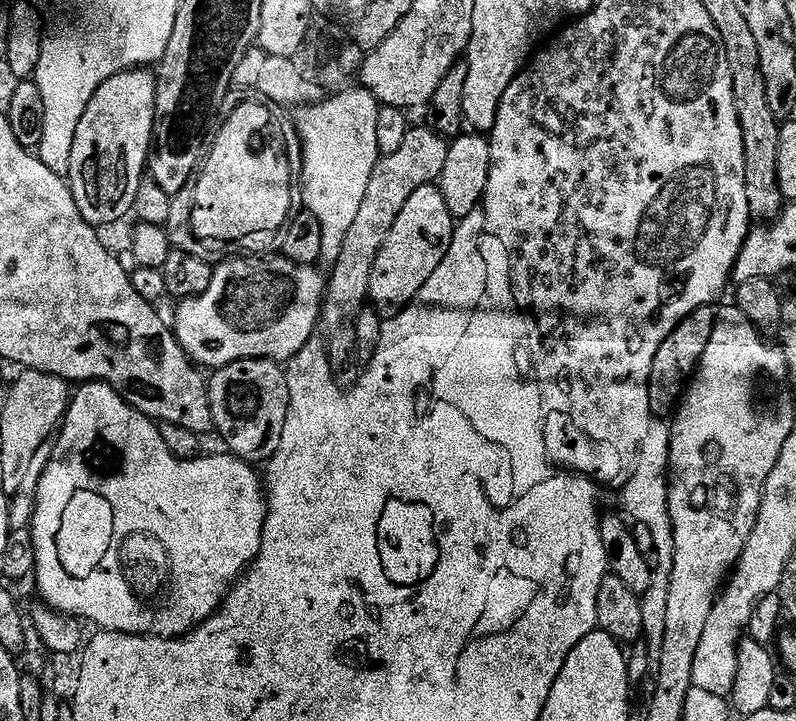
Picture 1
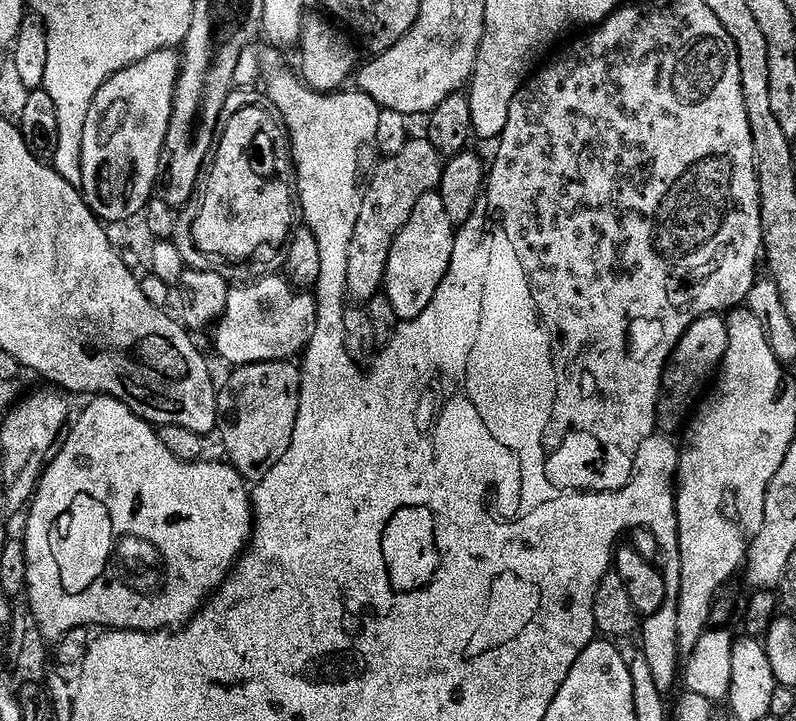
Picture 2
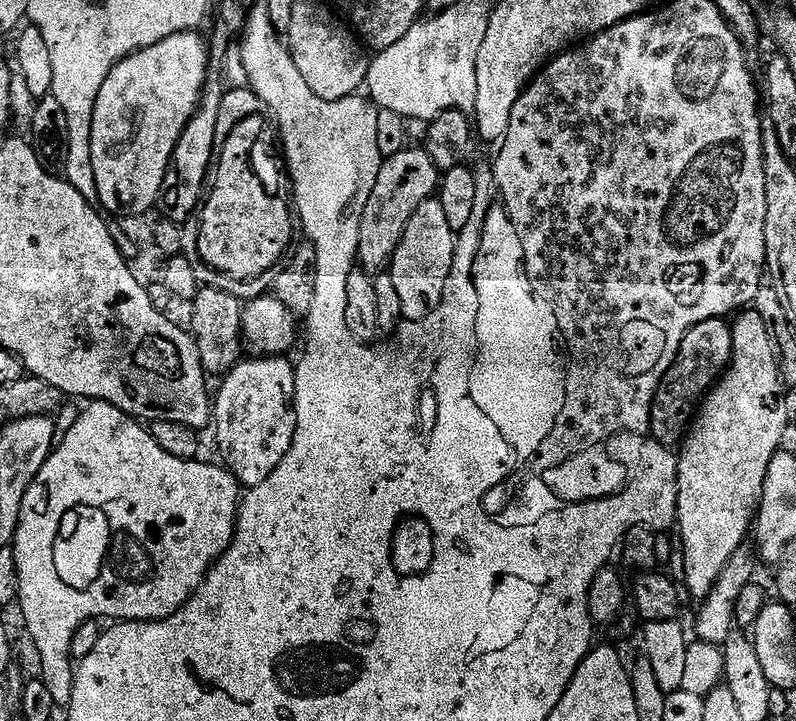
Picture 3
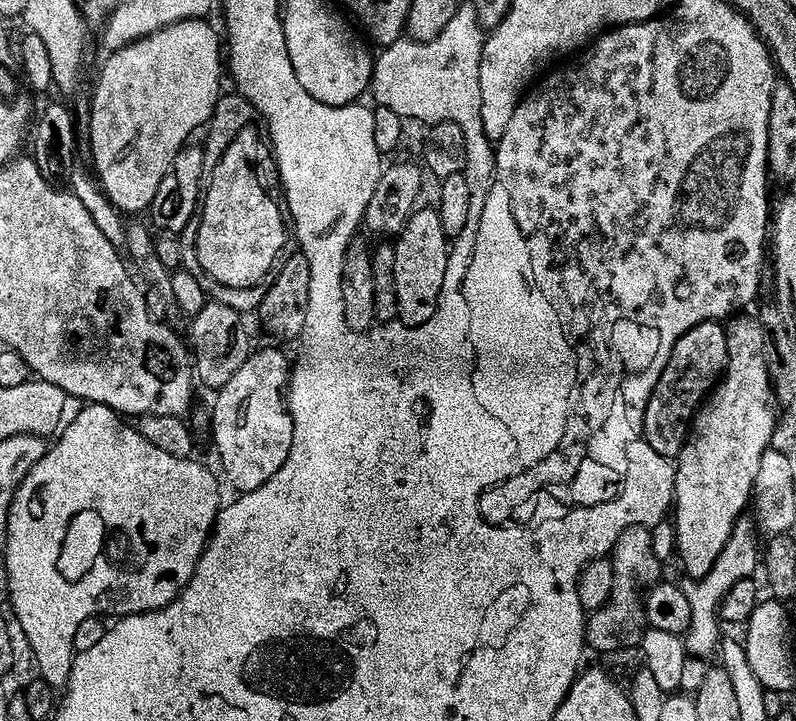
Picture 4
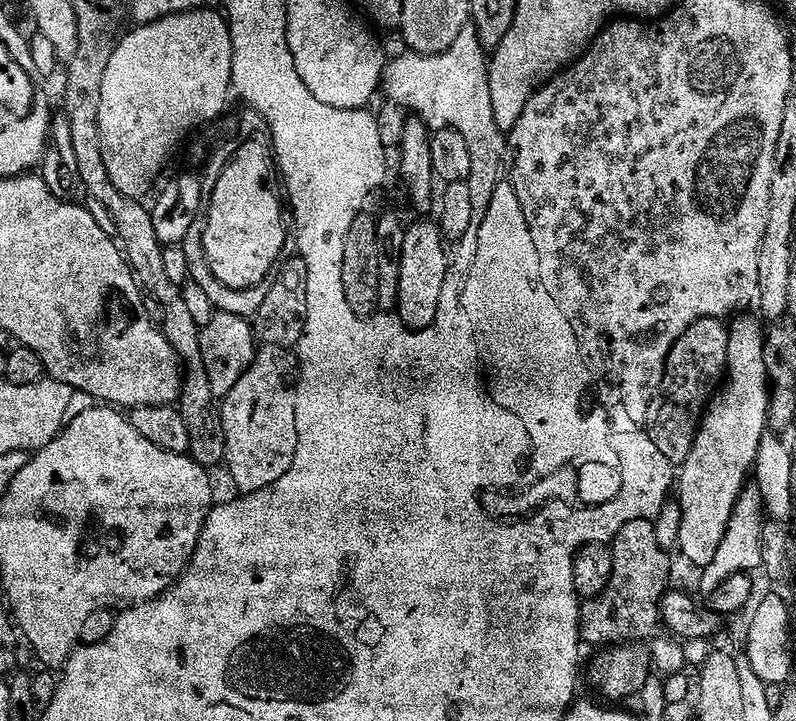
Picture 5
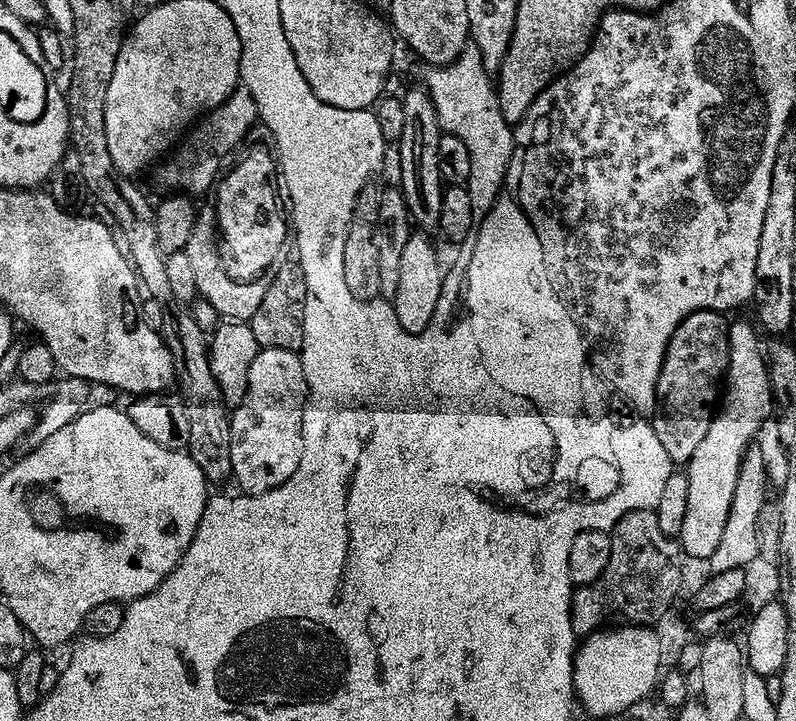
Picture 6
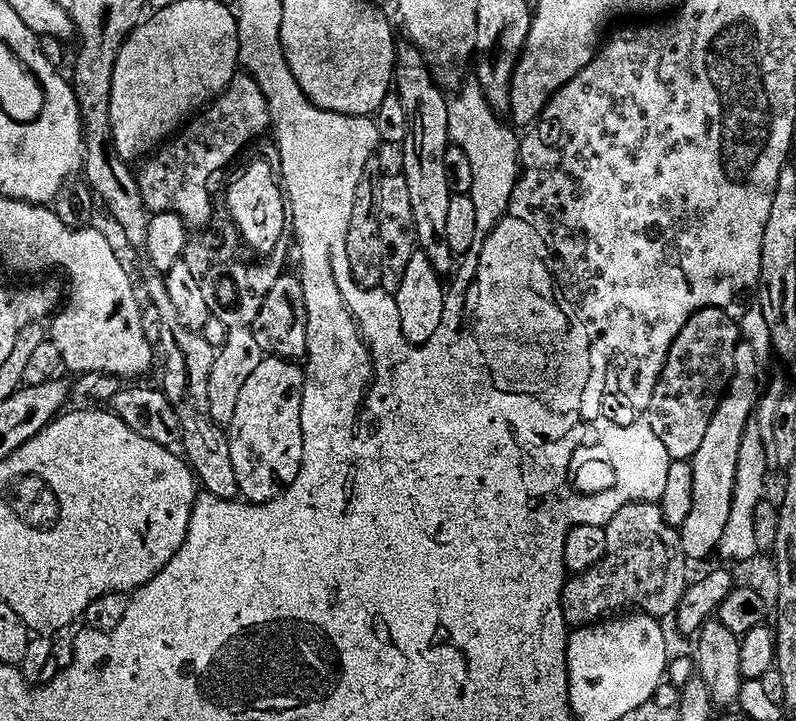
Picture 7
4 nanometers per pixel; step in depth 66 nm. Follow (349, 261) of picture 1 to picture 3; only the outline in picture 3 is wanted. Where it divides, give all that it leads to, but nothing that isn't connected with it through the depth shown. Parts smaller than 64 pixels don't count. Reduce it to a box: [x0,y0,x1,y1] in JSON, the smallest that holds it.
[356,146,441,274]

